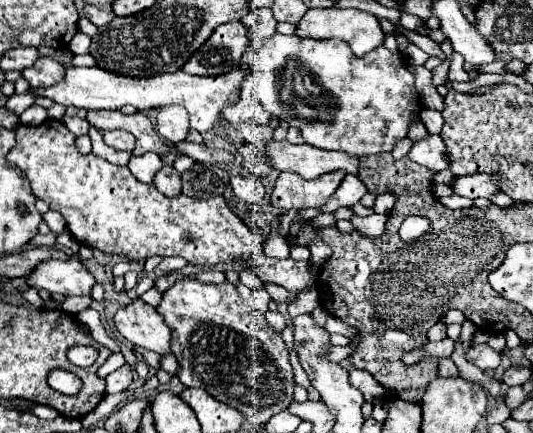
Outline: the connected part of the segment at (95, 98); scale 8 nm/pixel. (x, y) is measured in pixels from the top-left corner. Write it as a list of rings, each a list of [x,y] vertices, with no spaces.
[[[66,68],[64,78],[48,88],[30,88],[28,94],[34,96],[44,96],[50,98],[56,104],[62,106],[76,106],[76,108],[104,108],[104,110],[118,110],[124,104],[132,104],[136,110],[146,112],[152,108],[162,108],[162,106],[182,106],[190,114],[190,126],[198,132],[208,132],[222,120],[220,112],[228,104],[228,94],[236,88],[240,90],[242,80],[246,76],[244,68],[232,70],[222,76],[190,76],[182,70],[174,74],[162,74],[162,76],[152,76],[152,78],[128,78],[128,76],[118,76],[112,72],[102,72],[100,68]]]

